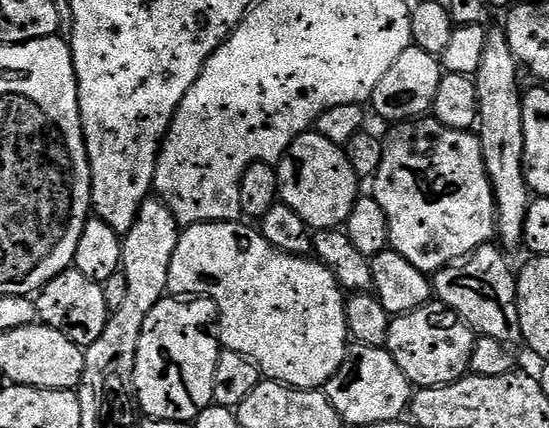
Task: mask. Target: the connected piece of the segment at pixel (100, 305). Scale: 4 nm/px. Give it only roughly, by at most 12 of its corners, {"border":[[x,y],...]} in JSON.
{"border":[[62,271],[35,299],[38,322],[86,349],[109,318],[102,283]]}

